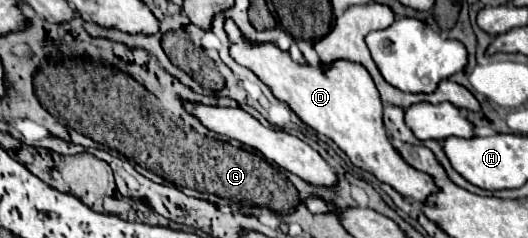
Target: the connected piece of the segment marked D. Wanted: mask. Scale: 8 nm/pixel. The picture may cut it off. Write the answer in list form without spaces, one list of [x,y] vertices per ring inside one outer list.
[[[225,19],[223,27],[229,37],[229,55],[239,65],[251,69],[273,91],[277,99],[285,101],[297,113],[297,117],[305,125],[333,139],[355,167],[373,173],[381,183],[391,185],[413,203],[425,201],[427,195],[437,191],[433,179],[427,173],[421,173],[407,165],[395,151],[395,147],[389,143],[387,131],[381,121],[381,99],[377,95],[371,75],[361,63],[337,59],[321,67],[313,67],[307,63],[299,65],[291,59],[289,51],[281,51],[273,43],[247,41],[233,19]]]

